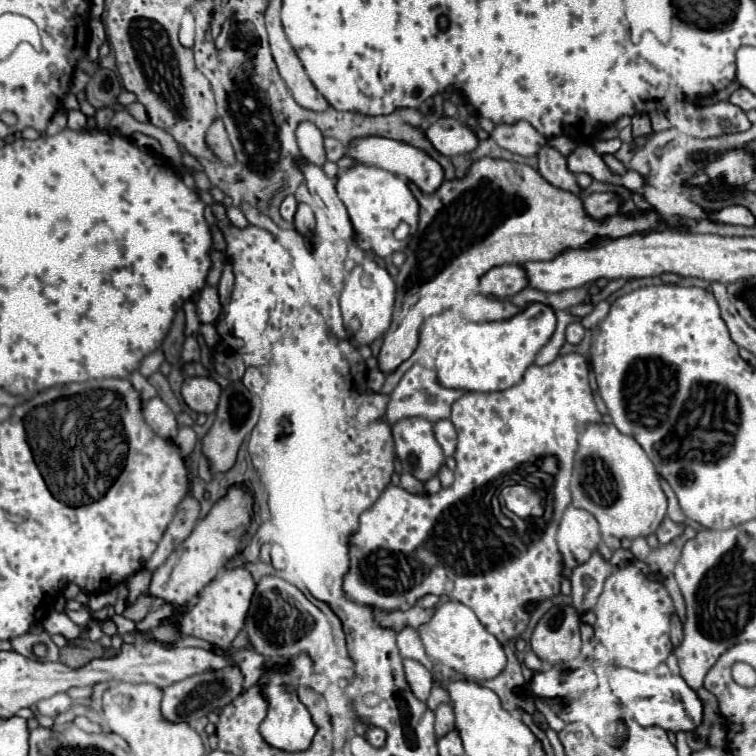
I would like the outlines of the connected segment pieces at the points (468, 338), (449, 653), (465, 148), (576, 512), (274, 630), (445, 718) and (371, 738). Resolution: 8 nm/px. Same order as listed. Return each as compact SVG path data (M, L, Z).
M528 303L522 311L506 321L486 321L486 323L468 323L464 325L454 337L450 337L436 357L438 367L438 381L450 389L464 389L464 391L504 391L524 377L524 371L534 363L536 353L550 341L556 329L556 313L550 305L544 303Z
M446 601L440 607L436 607L430 621L420 625L418 631L422 647L430 657L430 663L446 665L466 679L474 681L494 679L506 667L506 655L498 639L492 633L488 633L484 625L478 621L476 613L460 601Z
M440 117L426 129L426 137L434 149L446 157L468 153L478 145L476 133L452 117Z
M568 507L560 521L558 529L558 547L564 555L564 577L572 573L572 569L590 559L590 555L598 549L600 531L596 527L596 519L588 515L588 511L580 511L578 507Z
M268 575L262 577L256 585L256 593L246 615L246 631L250 637L250 645L268 659L294 659L300 653L308 653L314 665L326 669L338 657L332 629L324 613L316 605L312 605L300 589L280 577Z
M442 703L436 707L436 735L444 737L448 731L454 729L454 711L450 705Z
M368 727L368 731L366 731L366 741L368 741L370 745L382 747L382 745L384 745L384 739L386 739L386 735L384 735L382 729L378 729L378 727Z

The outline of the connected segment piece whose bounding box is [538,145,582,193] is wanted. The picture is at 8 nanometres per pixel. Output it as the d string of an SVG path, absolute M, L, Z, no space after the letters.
M544 145L538 151L538 171L554 187L560 187L570 193L582 193L582 189L576 183L576 175L568 169L566 157L550 145Z

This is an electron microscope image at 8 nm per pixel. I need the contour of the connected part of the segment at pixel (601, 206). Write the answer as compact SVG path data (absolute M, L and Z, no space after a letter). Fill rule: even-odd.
M592 193L592 195L584 197L584 209L594 219L614 215L620 211L620 207L622 207L622 199L616 193Z

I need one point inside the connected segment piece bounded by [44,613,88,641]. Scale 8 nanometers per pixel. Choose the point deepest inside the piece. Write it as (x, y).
(57, 622)

